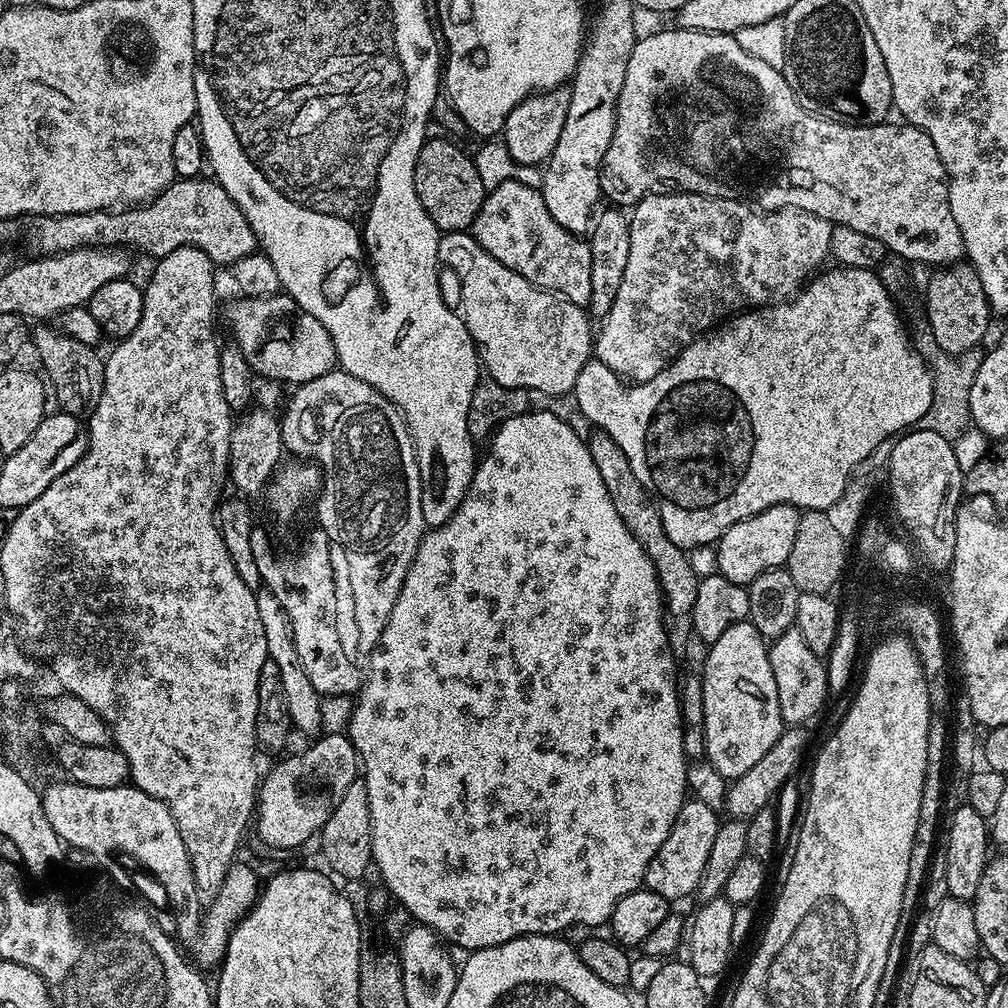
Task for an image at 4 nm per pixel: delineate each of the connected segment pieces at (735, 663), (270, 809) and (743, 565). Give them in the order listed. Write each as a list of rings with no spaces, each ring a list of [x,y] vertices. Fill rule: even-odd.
[[[749,619],[738,622],[722,634],[708,649],[708,657],[702,669],[704,685],[704,717],[706,718],[707,763],[718,770],[726,781],[737,780],[746,770],[751,770],[766,758],[766,750],[778,742],[780,735],[786,731],[786,725],[778,706],[778,686],[774,686],[774,674],[770,671],[768,644],[766,637],[757,630]]]
[[[329,732],[309,743],[305,752],[285,755],[258,784],[254,832],[272,848],[300,848],[315,837],[330,818],[342,794],[358,779],[356,747],[343,732]]]
[[[779,504],[778,506],[770,506],[750,518],[730,526],[730,530],[726,530],[726,534],[722,534],[714,545],[714,551],[716,551],[715,571],[730,582],[747,586],[754,578],[758,578],[758,574],[771,568],[785,567],[790,558],[790,549],[794,546],[794,534],[798,534],[800,513],[801,509],[795,508],[792,504]]]

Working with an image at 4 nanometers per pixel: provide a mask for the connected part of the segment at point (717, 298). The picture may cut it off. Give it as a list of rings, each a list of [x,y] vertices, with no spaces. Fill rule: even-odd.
[[[696,192],[642,198],[630,212],[630,259],[622,274],[622,286],[614,294],[614,306],[603,317],[604,326],[595,333],[595,359],[634,382],[654,378],[686,345],[713,326],[753,306],[795,296],[821,267],[819,264],[829,259],[833,229],[827,220],[800,208],[765,212],[736,198],[700,196]]]

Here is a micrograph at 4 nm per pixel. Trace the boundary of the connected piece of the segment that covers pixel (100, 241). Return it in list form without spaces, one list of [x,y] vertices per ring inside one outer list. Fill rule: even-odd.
[[[177,178],[170,187],[162,190],[143,206],[124,206],[119,210],[103,212],[87,212],[86,214],[66,214],[65,216],[37,216],[27,221],[28,229],[24,232],[24,240],[28,243],[29,253],[39,256],[56,256],[59,252],[69,252],[79,248],[137,248],[151,258],[159,258],[170,254],[170,250],[178,250],[182,246],[194,246],[202,250],[213,265],[231,266],[242,258],[251,256],[257,251],[256,235],[250,230],[250,222],[246,222],[246,214],[238,210],[234,198],[226,194],[226,190],[215,179]]]

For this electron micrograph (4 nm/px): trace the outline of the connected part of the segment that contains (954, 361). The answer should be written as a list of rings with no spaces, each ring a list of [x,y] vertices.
[[[975,344],[961,357],[949,355],[940,346],[920,351],[919,355],[930,368],[933,380],[930,408],[915,424],[916,428],[930,429],[936,434],[941,434],[947,440],[955,441],[969,427],[971,421],[969,414],[970,389],[974,384],[979,367],[985,360],[986,352],[984,344]]]

